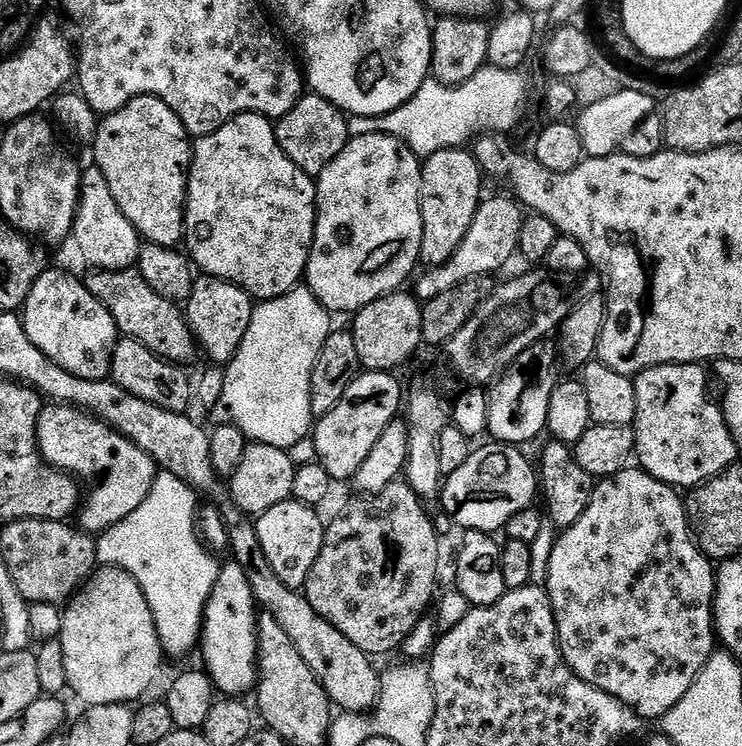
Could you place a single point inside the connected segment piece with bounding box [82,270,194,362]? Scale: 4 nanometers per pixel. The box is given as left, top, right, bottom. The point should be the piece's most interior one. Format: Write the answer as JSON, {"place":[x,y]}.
{"place":[140,313]}

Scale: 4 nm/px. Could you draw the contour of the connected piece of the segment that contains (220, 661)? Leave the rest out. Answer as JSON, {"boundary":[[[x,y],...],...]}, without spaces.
{"boundary":[[[235,562],[221,563],[216,573],[216,584],[204,607],[204,623],[198,641],[199,651],[204,651],[204,664],[213,685],[220,683],[228,676],[228,664],[236,668],[244,668],[254,660],[254,601],[252,591],[246,582],[246,574]]]}

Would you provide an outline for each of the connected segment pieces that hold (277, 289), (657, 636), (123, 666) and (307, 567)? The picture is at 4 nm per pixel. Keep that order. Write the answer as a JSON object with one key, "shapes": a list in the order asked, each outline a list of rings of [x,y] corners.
{"shapes":[[[[243,112],[232,117],[226,123],[216,128],[209,136],[199,137],[192,146],[192,165],[188,167],[188,195],[184,202],[184,239],[188,244],[187,255],[191,263],[201,273],[215,276],[218,280],[229,280],[244,289],[249,296],[263,302],[273,300],[286,294],[291,288],[301,283],[304,268],[308,265],[308,249],[312,242],[312,231],[316,225],[316,181],[309,173],[304,172],[278,146],[276,130],[273,121],[266,116],[259,116],[256,112]]],[[[629,466],[618,474],[603,477],[593,487],[588,504],[580,516],[561,532],[564,533],[557,538],[556,545],[548,556],[546,593],[554,610],[556,639],[560,642],[560,652],[564,660],[572,668],[572,672],[578,674],[578,678],[582,678],[590,686],[618,698],[623,704],[633,708],[645,721],[659,721],[684,697],[686,690],[694,683],[696,675],[704,669],[704,663],[710,659],[714,651],[712,600],[716,597],[716,573],[713,561],[700,551],[695,542],[692,529],[688,526],[688,510],[681,493],[671,484],[663,484],[643,468]]],[[[101,567],[84,581],[79,591],[67,601],[66,607],[60,618],[58,643],[64,660],[67,687],[72,687],[77,698],[85,700],[88,706],[132,701],[151,682],[162,657],[156,623],[152,620],[152,612],[136,579],[120,568]]],[[[289,498],[278,502],[276,506],[270,506],[265,512],[255,517],[254,527],[256,537],[260,543],[260,553],[266,558],[270,570],[287,588],[303,589],[308,580],[308,574],[312,569],[320,547],[324,545],[325,521],[316,517],[317,509],[307,504],[300,503],[295,498]]]]}

